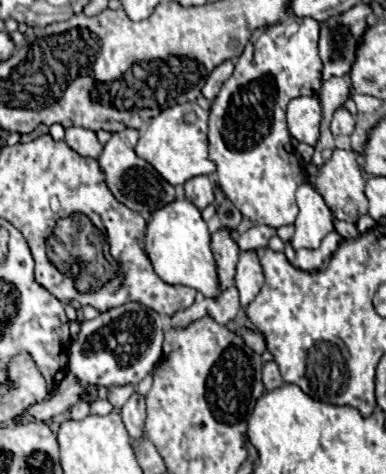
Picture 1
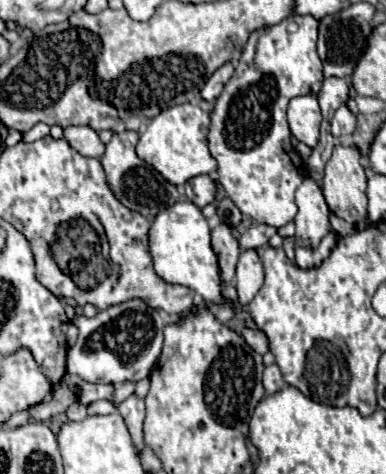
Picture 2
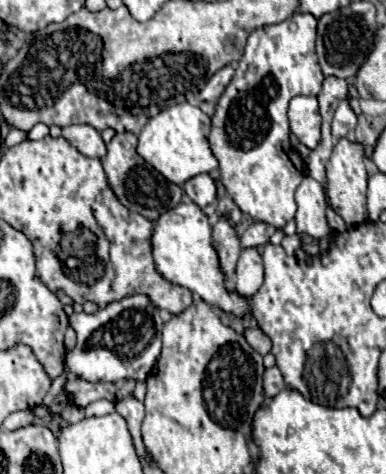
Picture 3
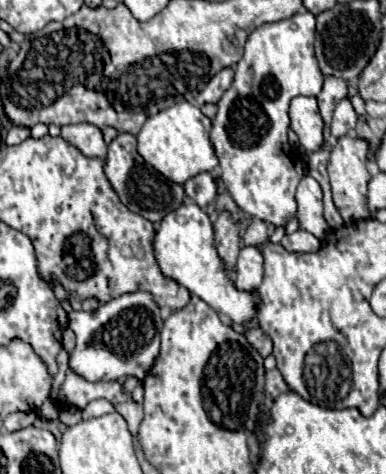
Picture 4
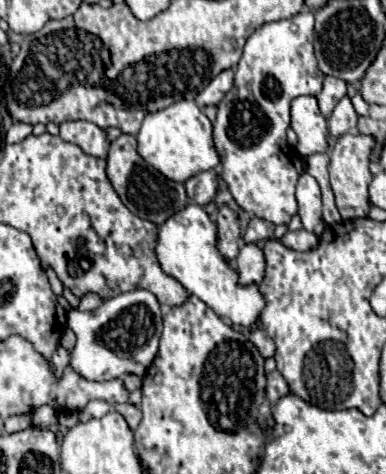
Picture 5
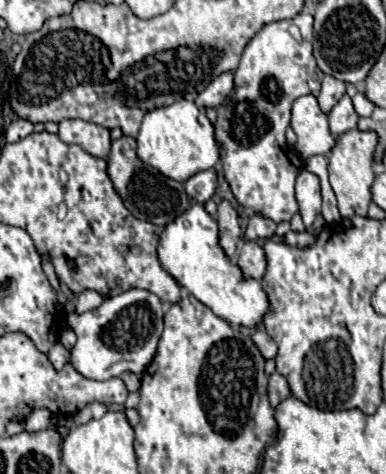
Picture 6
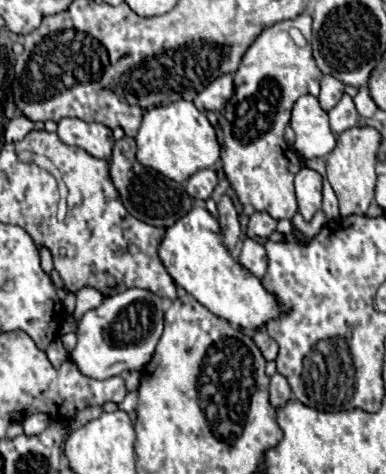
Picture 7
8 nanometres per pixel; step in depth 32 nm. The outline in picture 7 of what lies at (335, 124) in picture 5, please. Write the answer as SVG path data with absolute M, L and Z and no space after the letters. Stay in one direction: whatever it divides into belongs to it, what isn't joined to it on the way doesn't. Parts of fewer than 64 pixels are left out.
M348 94L342 96L342 100L328 112L328 116L330 116L330 128L334 134L340 134L340 132L356 126L358 118L360 118L356 112L356 106L354 106L354 100Z

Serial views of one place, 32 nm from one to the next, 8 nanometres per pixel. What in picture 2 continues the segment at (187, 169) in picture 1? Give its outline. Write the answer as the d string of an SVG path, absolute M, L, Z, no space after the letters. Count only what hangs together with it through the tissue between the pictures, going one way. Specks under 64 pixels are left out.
M180 104L166 108L164 112L160 112L160 116L152 118L146 130L140 134L136 154L148 164L152 164L168 182L176 186L198 174L210 174L216 170L216 160L210 156L208 150L208 126L210 116L198 106Z

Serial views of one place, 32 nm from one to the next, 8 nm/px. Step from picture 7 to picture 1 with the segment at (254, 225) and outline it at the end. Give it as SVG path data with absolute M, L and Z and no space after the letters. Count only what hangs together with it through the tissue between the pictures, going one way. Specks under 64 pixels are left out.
M252 226L244 234L240 234L236 242L238 242L240 250L244 250L244 252L246 250L258 250L258 248L264 248L274 234L276 234L276 230L270 226Z

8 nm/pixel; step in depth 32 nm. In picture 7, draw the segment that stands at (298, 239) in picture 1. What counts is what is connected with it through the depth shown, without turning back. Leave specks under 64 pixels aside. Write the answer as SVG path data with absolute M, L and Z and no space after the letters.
M302 166L294 178L294 188L298 198L298 212L310 220L322 204L322 176L316 170Z

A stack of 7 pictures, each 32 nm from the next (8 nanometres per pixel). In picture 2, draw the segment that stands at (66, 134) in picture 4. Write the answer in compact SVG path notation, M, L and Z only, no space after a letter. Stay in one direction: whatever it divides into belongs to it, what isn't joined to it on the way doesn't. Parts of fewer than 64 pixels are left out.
M68 126L64 128L64 138L72 148L76 148L82 156L100 158L104 154L104 144L98 134L88 126Z

